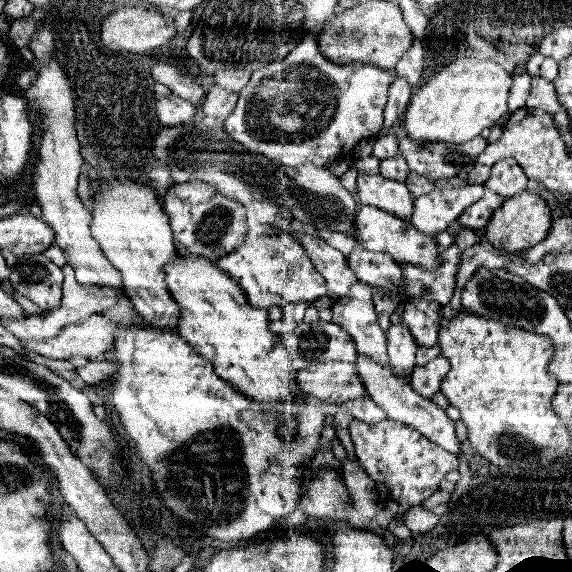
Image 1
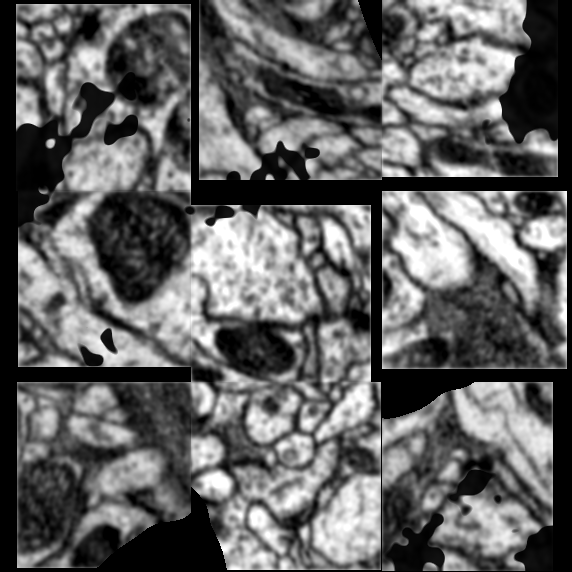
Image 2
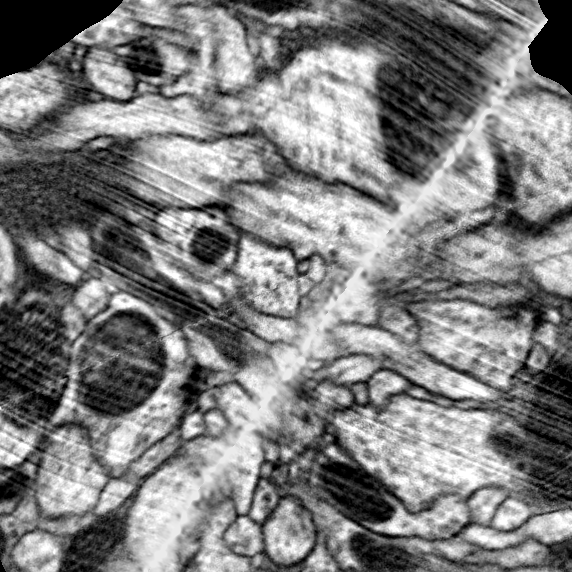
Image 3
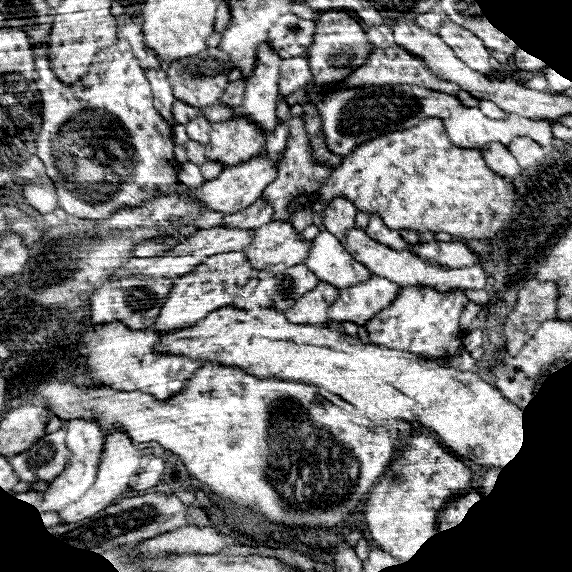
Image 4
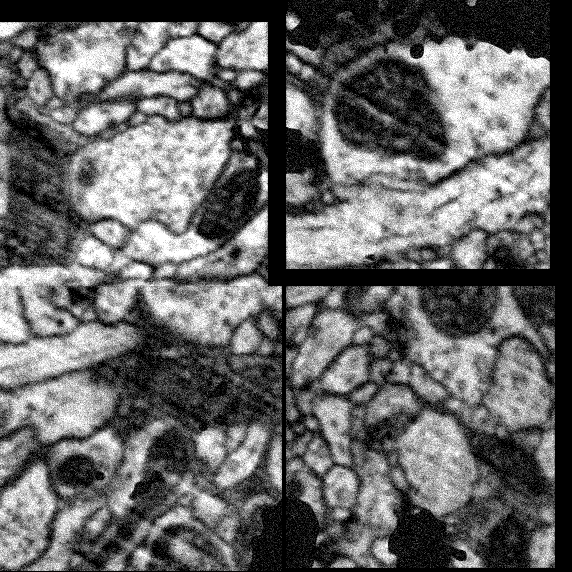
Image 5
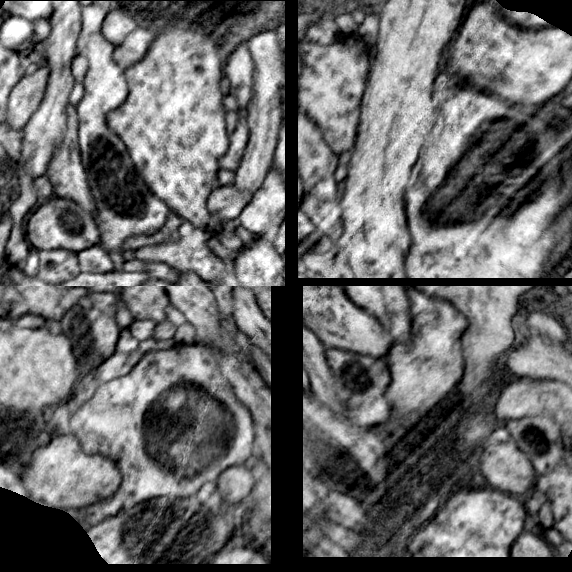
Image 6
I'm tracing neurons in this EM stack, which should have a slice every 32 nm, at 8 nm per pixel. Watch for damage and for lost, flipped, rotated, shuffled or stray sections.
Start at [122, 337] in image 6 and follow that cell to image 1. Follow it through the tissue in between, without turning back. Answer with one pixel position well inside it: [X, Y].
[385, 147]

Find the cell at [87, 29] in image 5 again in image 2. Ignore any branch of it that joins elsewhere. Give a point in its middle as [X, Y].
[476, 515]

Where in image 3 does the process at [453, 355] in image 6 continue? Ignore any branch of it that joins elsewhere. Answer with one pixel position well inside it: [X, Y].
[180, 173]

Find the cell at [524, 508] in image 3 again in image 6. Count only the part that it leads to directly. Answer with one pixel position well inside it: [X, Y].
[116, 28]

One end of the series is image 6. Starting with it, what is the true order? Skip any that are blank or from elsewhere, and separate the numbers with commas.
6, 4, 5, 2, 3, 1

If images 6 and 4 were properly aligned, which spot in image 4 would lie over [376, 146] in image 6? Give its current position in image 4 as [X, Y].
[366, 364]

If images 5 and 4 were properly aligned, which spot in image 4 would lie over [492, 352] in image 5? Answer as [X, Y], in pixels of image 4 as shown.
[87, 81]

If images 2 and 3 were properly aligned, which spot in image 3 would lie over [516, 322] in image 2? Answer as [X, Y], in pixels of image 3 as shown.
[65, 158]

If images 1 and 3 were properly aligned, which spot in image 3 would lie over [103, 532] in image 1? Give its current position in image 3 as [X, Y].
[432, 0]

